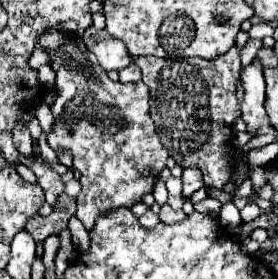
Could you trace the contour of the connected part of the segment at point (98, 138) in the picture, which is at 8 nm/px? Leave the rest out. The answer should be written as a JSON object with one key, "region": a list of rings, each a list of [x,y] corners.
{"region":[[[44,31],[44,35],[38,37],[36,47],[44,49],[50,55],[48,65],[56,73],[56,95],[50,105],[54,125],[48,133],[48,145],[56,153],[72,155],[72,167],[78,169],[82,183],[76,217],[84,223],[88,231],[92,231],[98,215],[106,215],[106,211],[116,211],[118,207],[130,209],[132,205],[140,203],[144,195],[152,193],[156,179],[160,171],[166,167],[170,153],[166,153],[166,147],[162,147],[154,131],[154,123],[148,113],[148,87],[142,81],[128,85],[112,81],[94,59],[94,53],[82,43],[82,37],[78,37],[76,33]]]}

